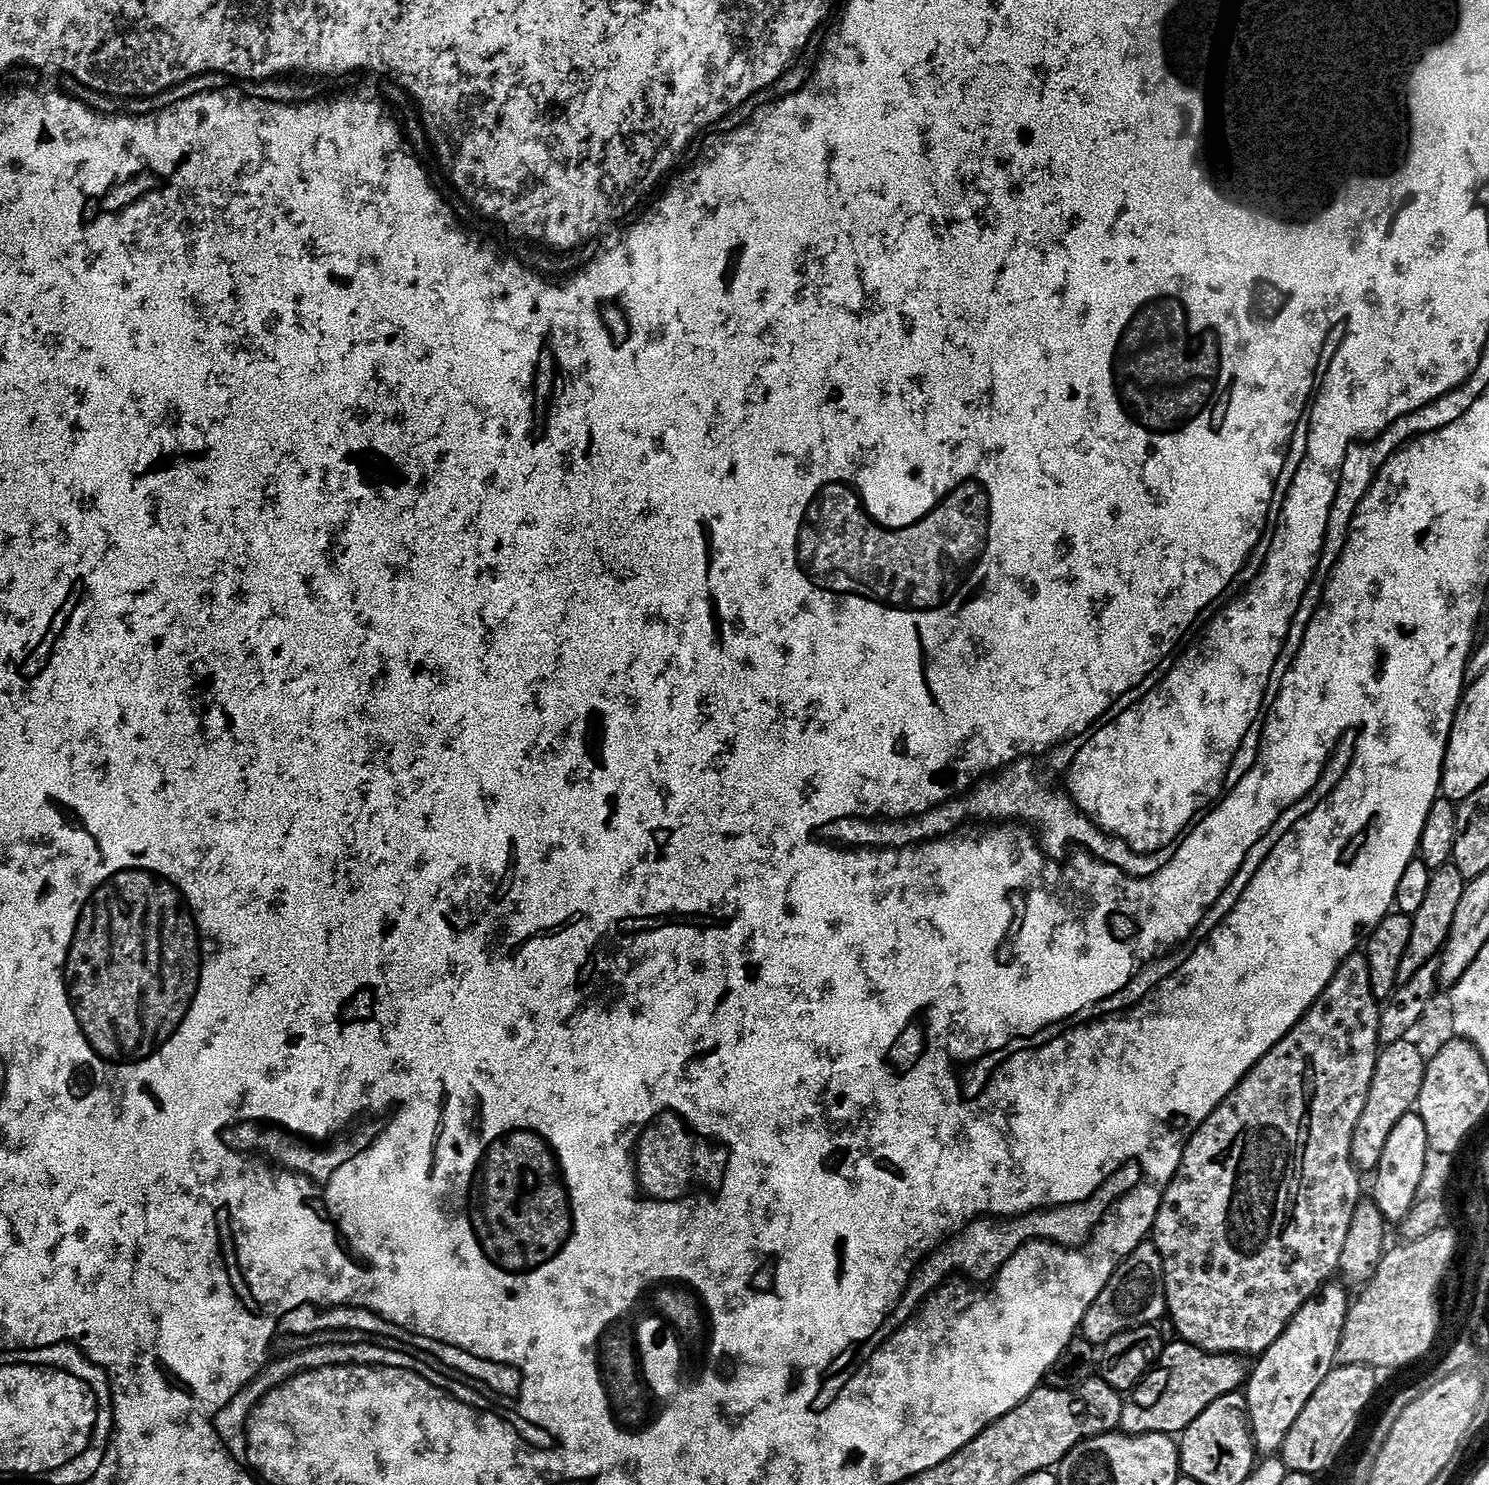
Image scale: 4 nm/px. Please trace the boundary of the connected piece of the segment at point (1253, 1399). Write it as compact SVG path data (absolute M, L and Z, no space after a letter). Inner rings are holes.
M1325 1287L1322 1294L1313 1295L1304 1303L1278 1342L1255 1361L1256 1369L1251 1369L1247 1377L1248 1423L1257 1453L1276 1454L1283 1449L1290 1426L1298 1422L1298 1414L1310 1402L1314 1390L1332 1373L1350 1307L1349 1293L1343 1287L1332 1287Z

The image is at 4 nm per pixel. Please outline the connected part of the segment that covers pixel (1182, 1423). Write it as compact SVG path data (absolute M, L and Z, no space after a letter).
M1169 1343L1161 1353L1158 1366L1131 1390L1124 1400L1120 1428L1129 1436L1144 1436L1148 1432L1180 1434L1189 1428L1218 1398L1237 1391L1245 1383L1245 1361L1241 1357L1219 1352L1203 1352L1193 1344Z

